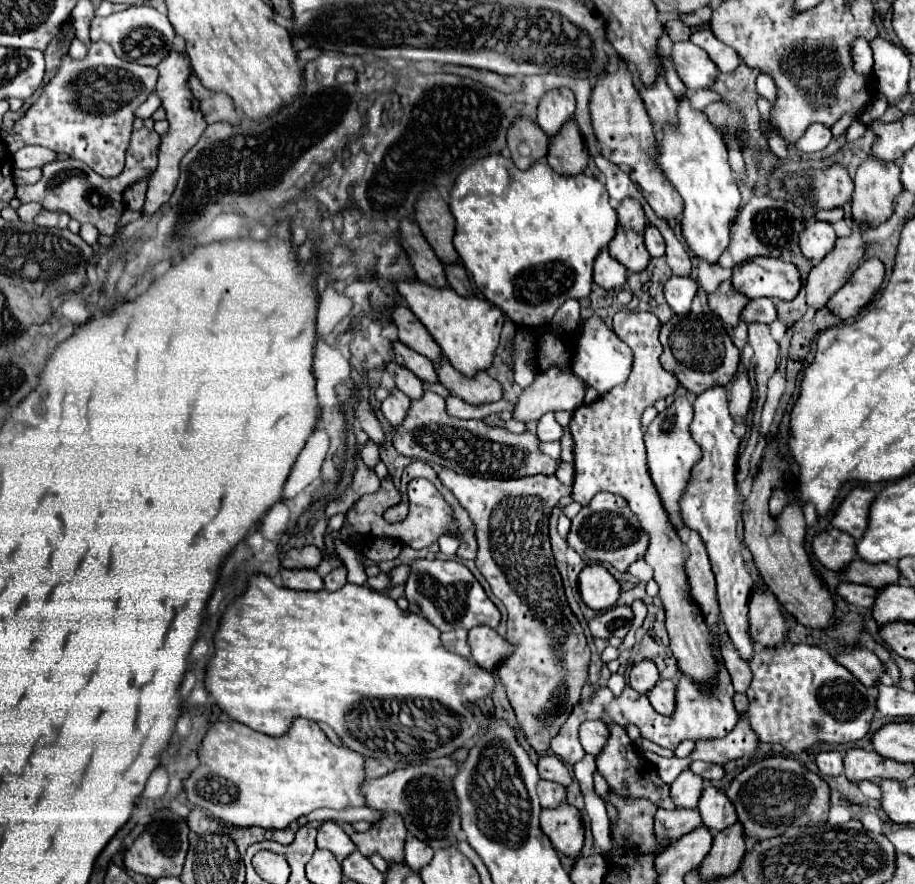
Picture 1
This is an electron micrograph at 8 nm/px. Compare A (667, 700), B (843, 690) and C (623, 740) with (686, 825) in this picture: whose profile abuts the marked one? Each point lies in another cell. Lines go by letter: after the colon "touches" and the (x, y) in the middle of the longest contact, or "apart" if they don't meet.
A: apart
B: apart
C: touches (667, 808)

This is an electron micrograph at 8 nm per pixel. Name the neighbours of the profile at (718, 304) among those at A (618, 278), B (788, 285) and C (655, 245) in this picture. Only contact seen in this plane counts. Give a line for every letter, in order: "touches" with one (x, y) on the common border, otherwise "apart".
A: apart
B: touches (738, 292)
C: apart

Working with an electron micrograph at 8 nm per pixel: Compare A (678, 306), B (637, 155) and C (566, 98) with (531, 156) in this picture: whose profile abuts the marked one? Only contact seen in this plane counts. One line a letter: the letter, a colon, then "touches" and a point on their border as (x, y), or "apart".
A: apart
B: apart
C: touches (540, 127)

